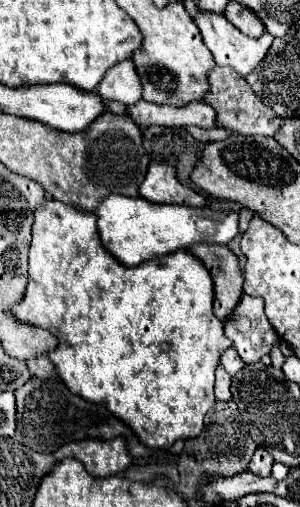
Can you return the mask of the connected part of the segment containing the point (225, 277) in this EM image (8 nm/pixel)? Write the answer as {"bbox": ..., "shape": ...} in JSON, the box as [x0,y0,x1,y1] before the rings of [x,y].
{"bbox":[187,244,243,320],"shape":[[[193,244],[187,248],[189,254],[201,260],[209,270],[213,280],[213,312],[221,320],[233,312],[241,292],[243,292],[243,272],[239,268],[237,256],[227,246],[213,244]]]}

